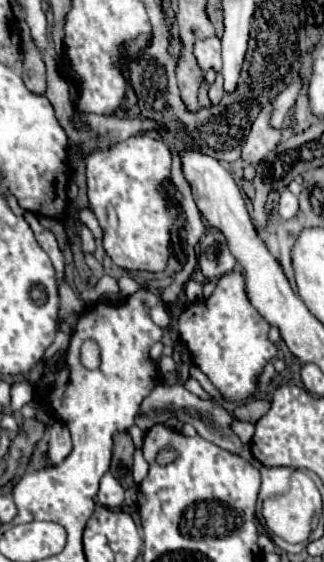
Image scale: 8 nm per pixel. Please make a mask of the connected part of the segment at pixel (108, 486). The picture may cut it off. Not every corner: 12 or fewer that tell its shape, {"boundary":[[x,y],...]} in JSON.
{"boundary":[[106,473],[100,481],[98,501],[106,507],[120,507],[122,485]]}

